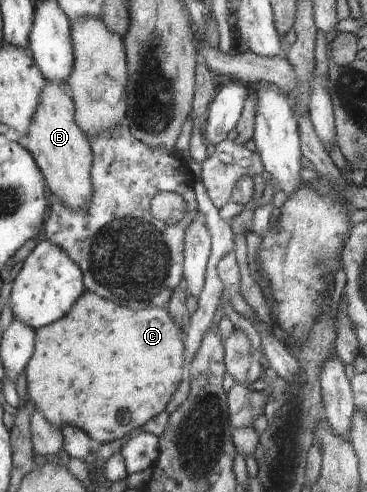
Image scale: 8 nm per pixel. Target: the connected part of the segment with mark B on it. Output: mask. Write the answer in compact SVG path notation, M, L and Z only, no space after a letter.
M45 80L44 85L45 94L41 94L40 98L41 110L37 110L37 118L34 118L33 130L28 130L29 134L26 134L26 149L32 151L33 158L36 158L37 166L44 171L51 194L60 198L67 206L80 209L87 206L92 198L91 170L95 156L92 154L91 140L76 122L76 105L67 89L67 84L63 81Z

